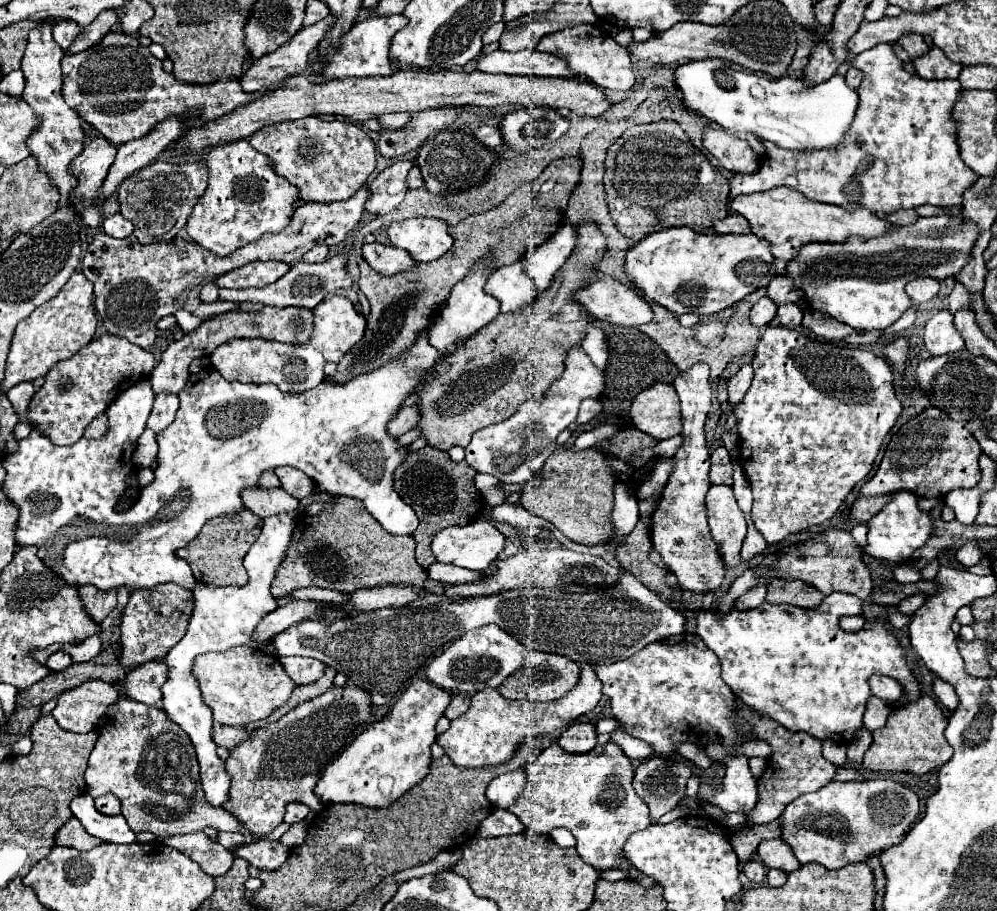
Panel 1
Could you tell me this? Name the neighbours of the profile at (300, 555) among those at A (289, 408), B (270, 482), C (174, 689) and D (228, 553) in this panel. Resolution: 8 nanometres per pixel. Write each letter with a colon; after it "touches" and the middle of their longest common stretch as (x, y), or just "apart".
A: touches (373, 516)
B: apart
C: touches (285, 554)
D: apart

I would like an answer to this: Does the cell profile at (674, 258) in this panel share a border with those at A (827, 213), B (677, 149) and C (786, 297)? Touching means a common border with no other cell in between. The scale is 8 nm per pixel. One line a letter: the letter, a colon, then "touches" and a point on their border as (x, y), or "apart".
A: touches (767, 243)
B: touches (668, 227)
C: touches (771, 278)

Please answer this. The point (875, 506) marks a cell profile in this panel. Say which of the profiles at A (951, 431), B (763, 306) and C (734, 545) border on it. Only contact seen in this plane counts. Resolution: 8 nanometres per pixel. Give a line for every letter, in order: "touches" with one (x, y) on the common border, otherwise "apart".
A: touches (878, 495)
B: apart
C: apart

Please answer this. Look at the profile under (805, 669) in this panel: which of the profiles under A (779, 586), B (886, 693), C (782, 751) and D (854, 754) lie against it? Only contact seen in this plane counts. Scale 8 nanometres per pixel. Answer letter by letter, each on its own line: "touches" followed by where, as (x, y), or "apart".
A: touches (796, 605)
B: touches (879, 674)
C: touches (775, 720)
D: touches (854, 735)

